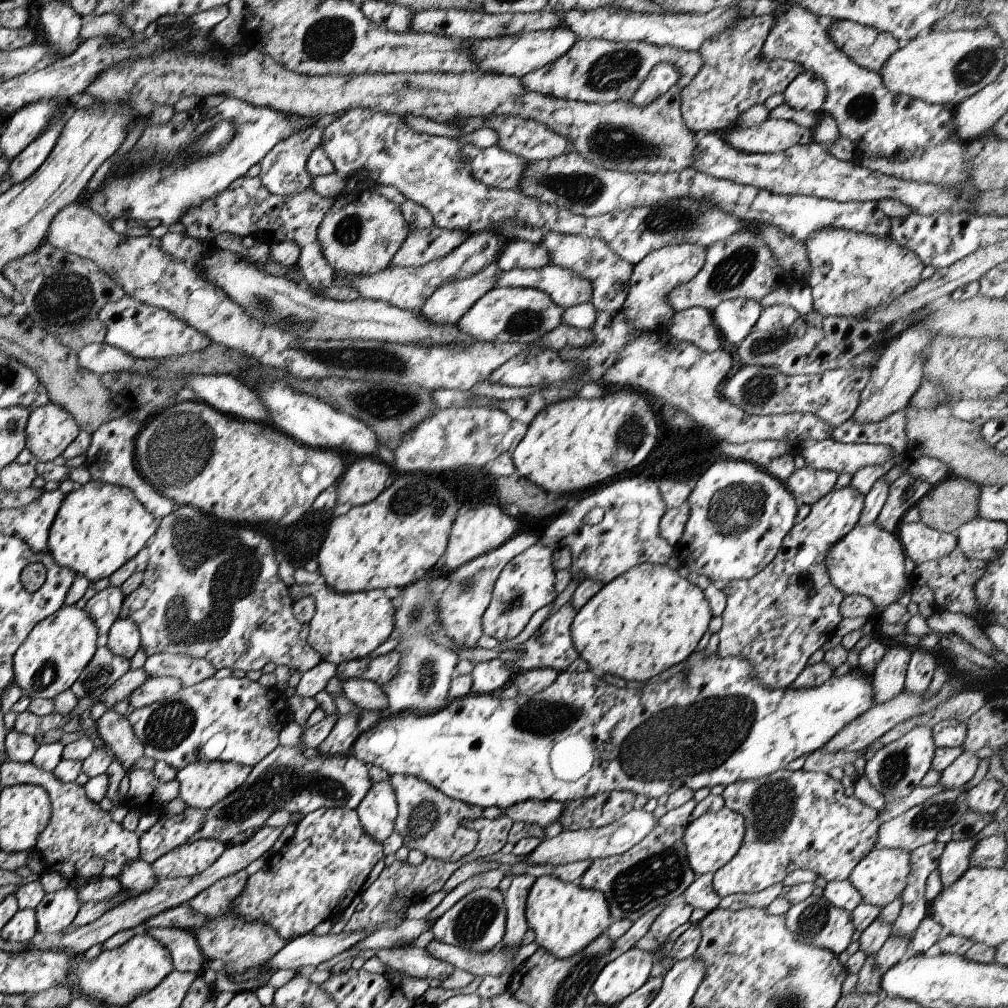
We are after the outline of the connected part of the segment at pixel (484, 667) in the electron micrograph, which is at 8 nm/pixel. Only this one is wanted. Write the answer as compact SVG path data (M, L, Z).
M500 659L476 663L471 672L472 680L474 680L471 690L472 694L498 694L503 688L506 688L512 682L512 672L506 668L506 664L508 662L503 662Z

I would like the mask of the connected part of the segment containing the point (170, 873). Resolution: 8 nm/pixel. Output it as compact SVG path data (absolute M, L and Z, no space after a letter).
M200 839L183 844L151 864L154 876L158 881L178 877L192 878L212 866L226 848L227 844L214 839Z

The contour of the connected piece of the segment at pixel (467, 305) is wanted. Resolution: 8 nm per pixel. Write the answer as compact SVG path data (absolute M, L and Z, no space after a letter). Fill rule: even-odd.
M497 262L489 263L474 276L444 284L425 299L420 315L432 324L457 324L484 294L496 288L500 272Z

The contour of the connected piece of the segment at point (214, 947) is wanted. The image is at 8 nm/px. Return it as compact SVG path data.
M242 869L232 876L217 880L210 888L202 890L198 896L193 896L187 904L196 914L202 914L208 918L208 926L202 926L200 930L192 931L207 961L221 958L224 968L226 968L224 972L228 974L227 978L234 983L254 980L266 985L274 972L268 972L264 966L266 966L266 962L270 962L270 958L274 958L274 955L286 946L287 940L280 938L276 934L276 930L266 923L237 920L232 904L246 888L248 878L248 872L246 869Z

